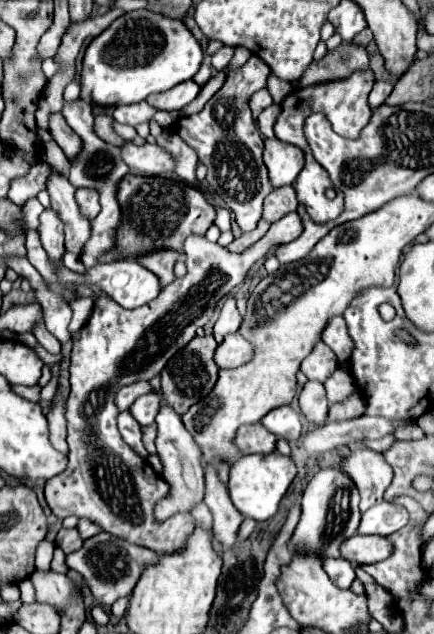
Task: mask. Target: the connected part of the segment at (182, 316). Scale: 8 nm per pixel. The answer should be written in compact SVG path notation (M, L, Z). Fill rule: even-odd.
M294 211L272 223L268 233L242 255L230 253L218 243L206 241L206 237L190 235L184 243L188 273L164 287L150 305L128 311L118 307L110 297L94 301L92 317L82 327L80 339L74 341L70 353L72 389L66 407L68 467L54 479L48 479L44 487L46 503L56 517L86 517L98 523L106 533L152 551L178 551L182 543L186 543L186 537L194 529L190 513L178 513L178 517L160 523L154 519L154 507L170 493L170 487L124 443L116 425L120 411L114 403L114 395L126 383L150 381L160 375L168 359L196 337L198 327L204 327L212 319L218 301L246 279L248 269L258 259L266 257L274 245L290 243L298 239L302 231L302 219Z

